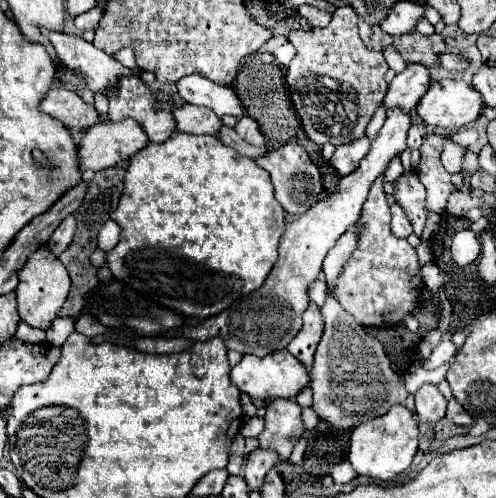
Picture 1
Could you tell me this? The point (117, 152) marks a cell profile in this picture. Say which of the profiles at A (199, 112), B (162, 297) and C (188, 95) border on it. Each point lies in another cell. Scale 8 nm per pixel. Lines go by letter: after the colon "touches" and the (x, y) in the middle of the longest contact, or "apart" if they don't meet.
A: apart
B: touches (136, 152)
C: apart

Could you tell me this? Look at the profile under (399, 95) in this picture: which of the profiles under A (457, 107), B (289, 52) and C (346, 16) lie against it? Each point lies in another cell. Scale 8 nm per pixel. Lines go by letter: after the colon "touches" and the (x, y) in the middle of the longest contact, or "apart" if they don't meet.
A: touches (423, 95)
B: apart
C: touches (385, 93)

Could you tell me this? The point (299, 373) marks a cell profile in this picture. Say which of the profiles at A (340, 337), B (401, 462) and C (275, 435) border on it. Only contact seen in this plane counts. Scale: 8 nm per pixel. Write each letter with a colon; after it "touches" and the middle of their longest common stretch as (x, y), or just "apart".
A: touches (309, 377)
B: apart
C: touches (283, 398)

